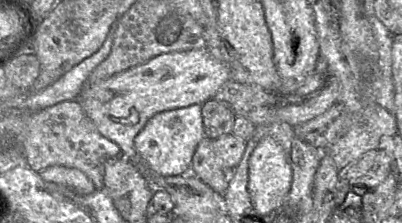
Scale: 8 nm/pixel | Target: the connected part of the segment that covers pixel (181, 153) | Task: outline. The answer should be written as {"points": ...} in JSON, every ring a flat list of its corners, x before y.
{"points":[[193,104,154,115,136,135,134,147,138,156,158,174,180,176,190,171,195,150,204,137,202,105]]}

